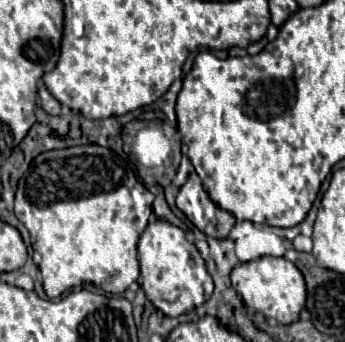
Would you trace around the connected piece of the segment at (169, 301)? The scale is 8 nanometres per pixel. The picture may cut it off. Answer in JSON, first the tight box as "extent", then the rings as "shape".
{"extent":[138,220,214,318],"shape":[[[154,220],[146,226],[138,242],[138,261],[140,287],[146,292],[146,298],[154,304],[154,308],[162,310],[166,316],[176,318],[184,312],[190,312],[212,296],[214,284],[210,274],[206,272],[198,248],[186,240],[180,228],[172,226],[166,220]]]}

